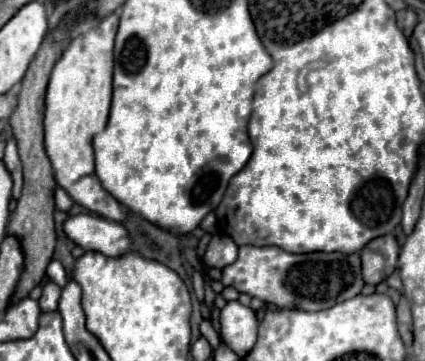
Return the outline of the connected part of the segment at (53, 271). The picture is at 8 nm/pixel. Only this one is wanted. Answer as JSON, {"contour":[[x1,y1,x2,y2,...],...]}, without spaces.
{"contour":[[52,260,52,262,48,264,46,276,48,276,54,284,58,284,60,288,64,288,64,286,66,286,66,282,68,282,68,276,66,276,66,272,64,272,62,264,60,264,60,262,56,262,56,260]]}

